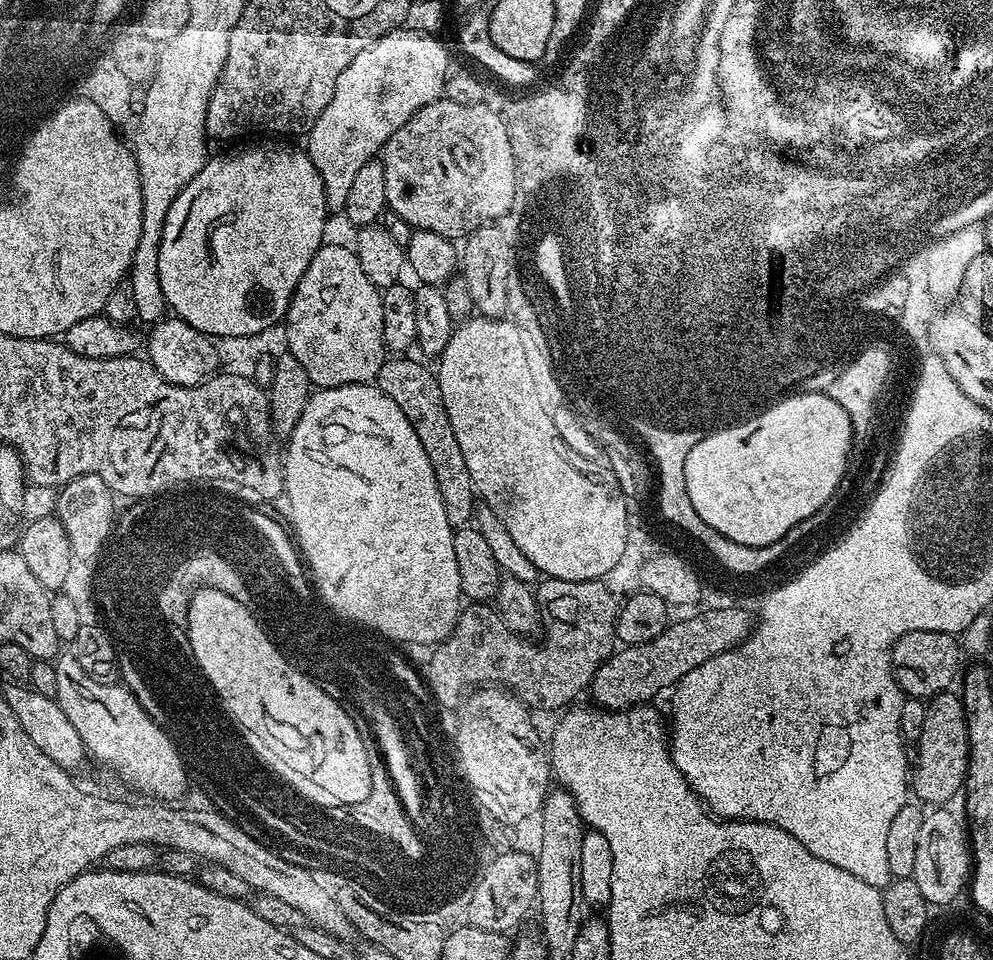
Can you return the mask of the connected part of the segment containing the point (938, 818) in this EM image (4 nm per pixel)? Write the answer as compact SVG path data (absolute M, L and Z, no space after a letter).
M938 806L925 813L921 831L918 834L917 860L918 866L914 874L918 874L916 882L920 882L924 894L932 898L932 906L938 901L947 900L956 894L956 890L965 891L972 872L972 851L968 826L965 819L946 806Z

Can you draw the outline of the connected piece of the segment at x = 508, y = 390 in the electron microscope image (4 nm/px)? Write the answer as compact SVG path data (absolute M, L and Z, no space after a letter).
M470 319L453 331L450 342L439 353L436 381L442 390L446 414L450 414L450 426L454 426L454 438L462 446L472 487L509 530L515 545L545 577L570 582L600 580L615 569L619 560L560 560L560 524L556 520L568 520L568 516L556 512L556 440L566 440L566 436L544 405L547 388L558 384L558 372L551 351L544 346L545 341L546 338L540 340L540 348L536 348L537 340L529 331L509 320Z

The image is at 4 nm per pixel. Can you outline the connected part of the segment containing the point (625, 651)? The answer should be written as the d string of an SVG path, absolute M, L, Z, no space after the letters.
M709 607L698 618L686 618L679 627L667 627L658 638L641 644L630 644L613 651L600 665L590 685L597 705L605 710L634 708L652 699L663 688L671 689L690 670L710 662L718 654L737 648L752 635L754 616L744 608Z

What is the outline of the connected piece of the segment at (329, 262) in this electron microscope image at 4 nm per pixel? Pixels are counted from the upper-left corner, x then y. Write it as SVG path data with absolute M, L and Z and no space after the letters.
M328 242L310 258L288 307L286 348L302 362L302 370L317 389L375 381L386 359L380 293L366 278L366 270L351 247Z

